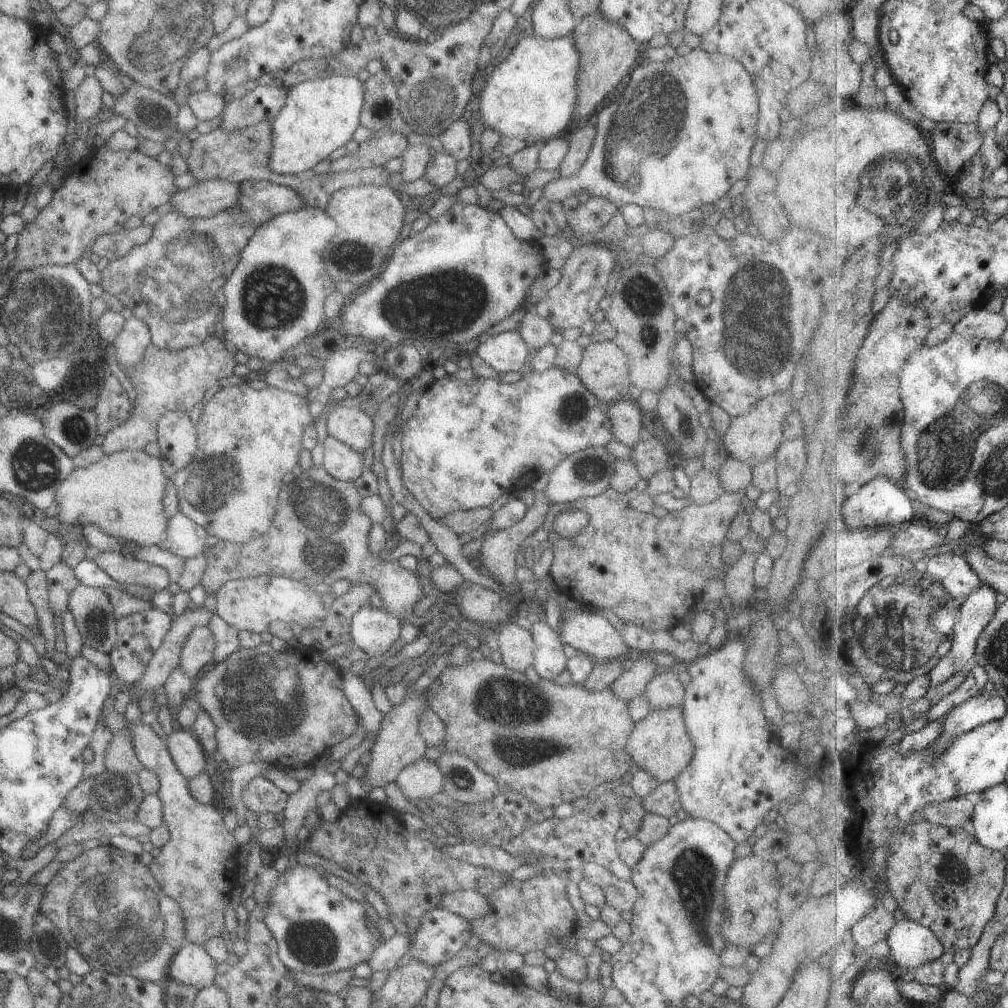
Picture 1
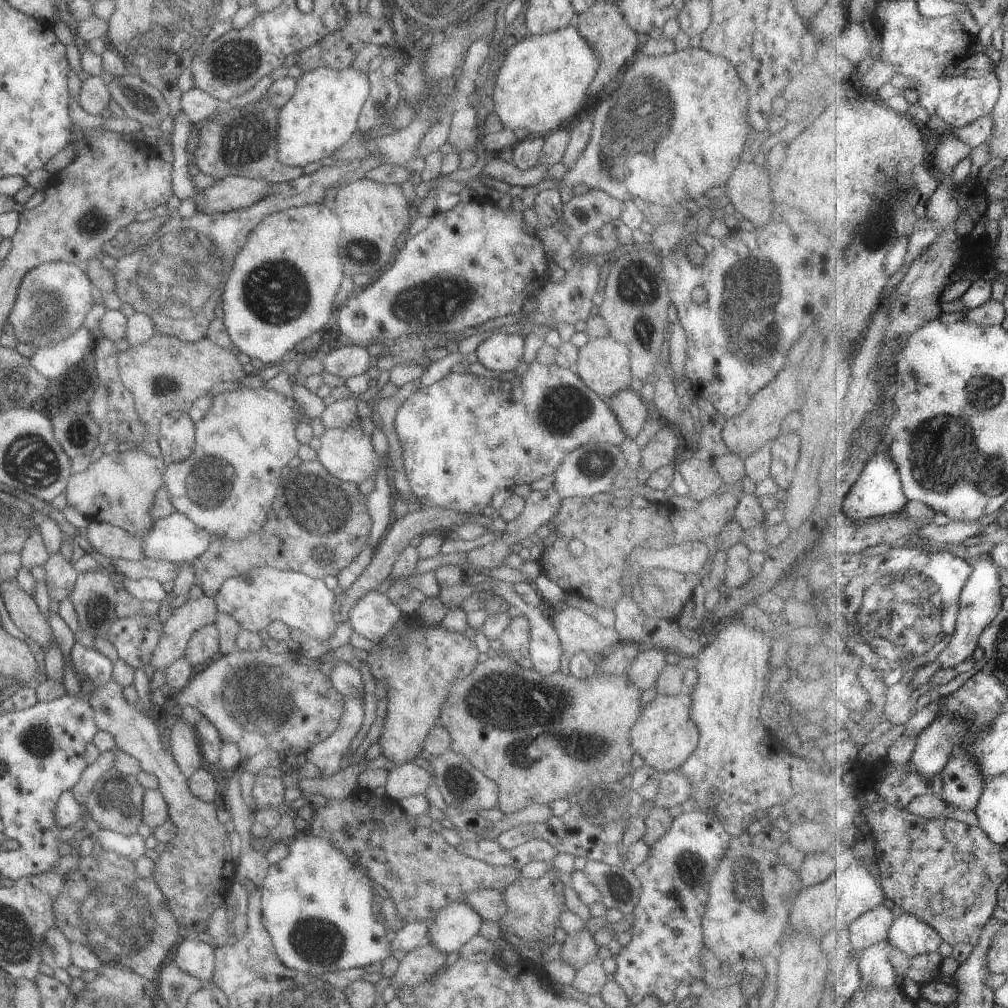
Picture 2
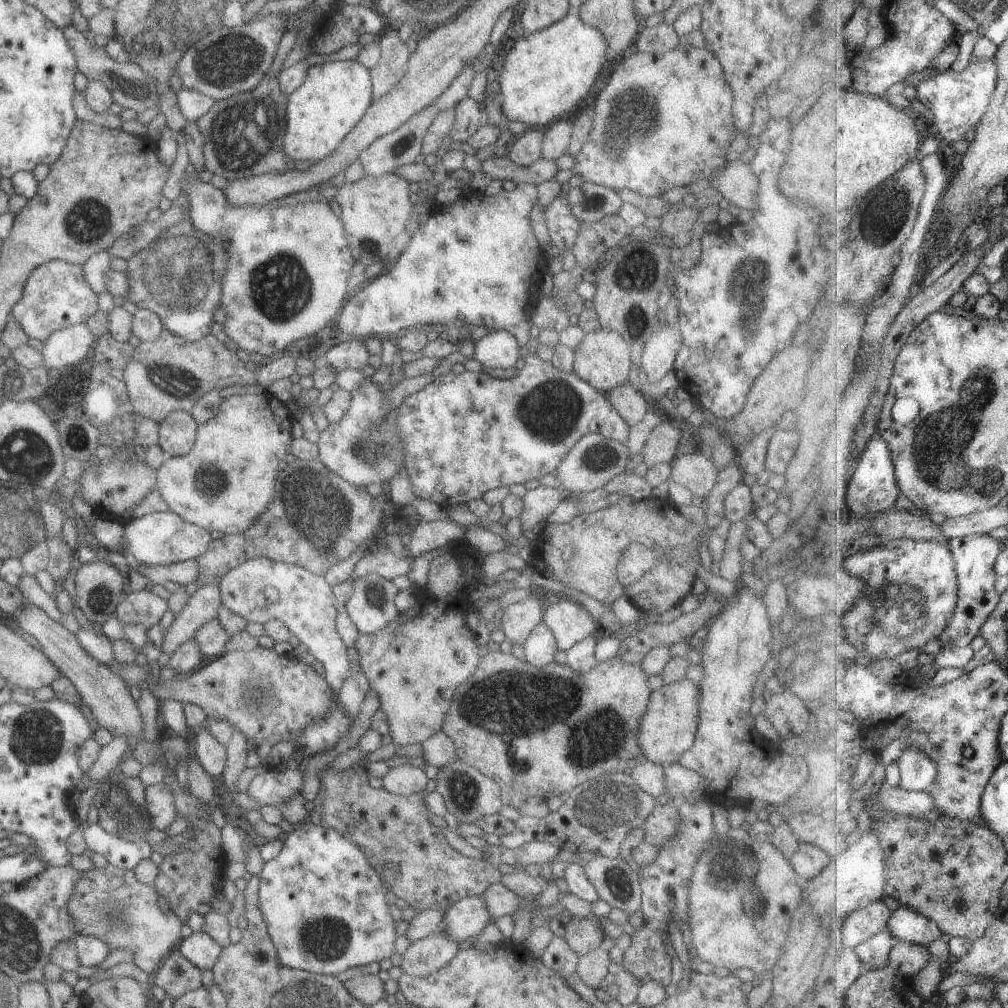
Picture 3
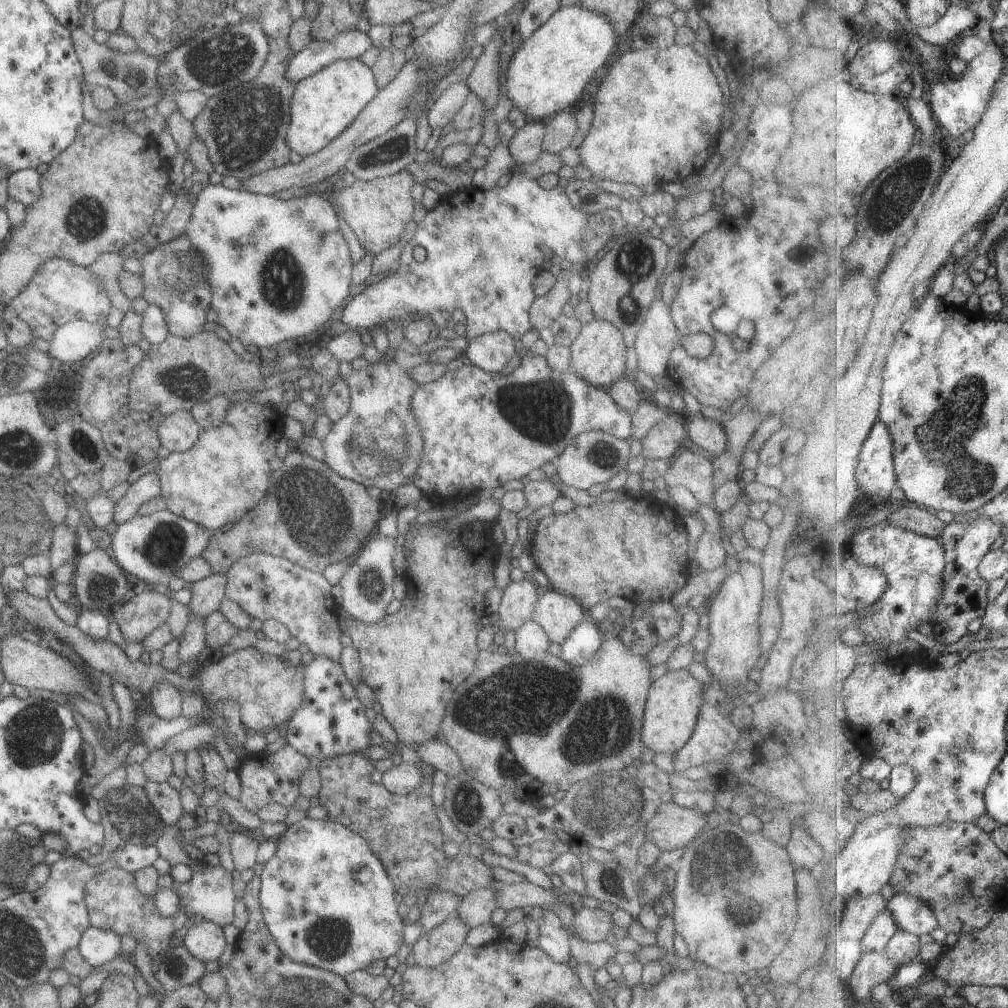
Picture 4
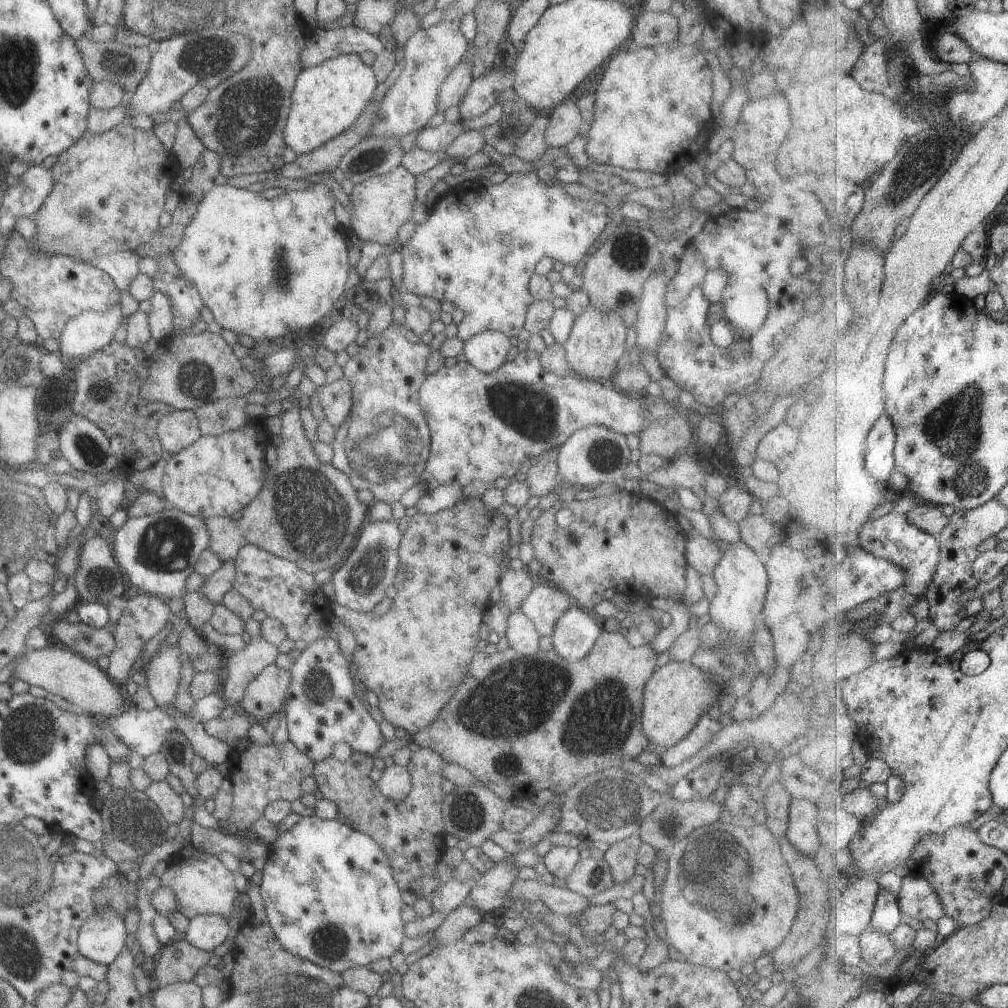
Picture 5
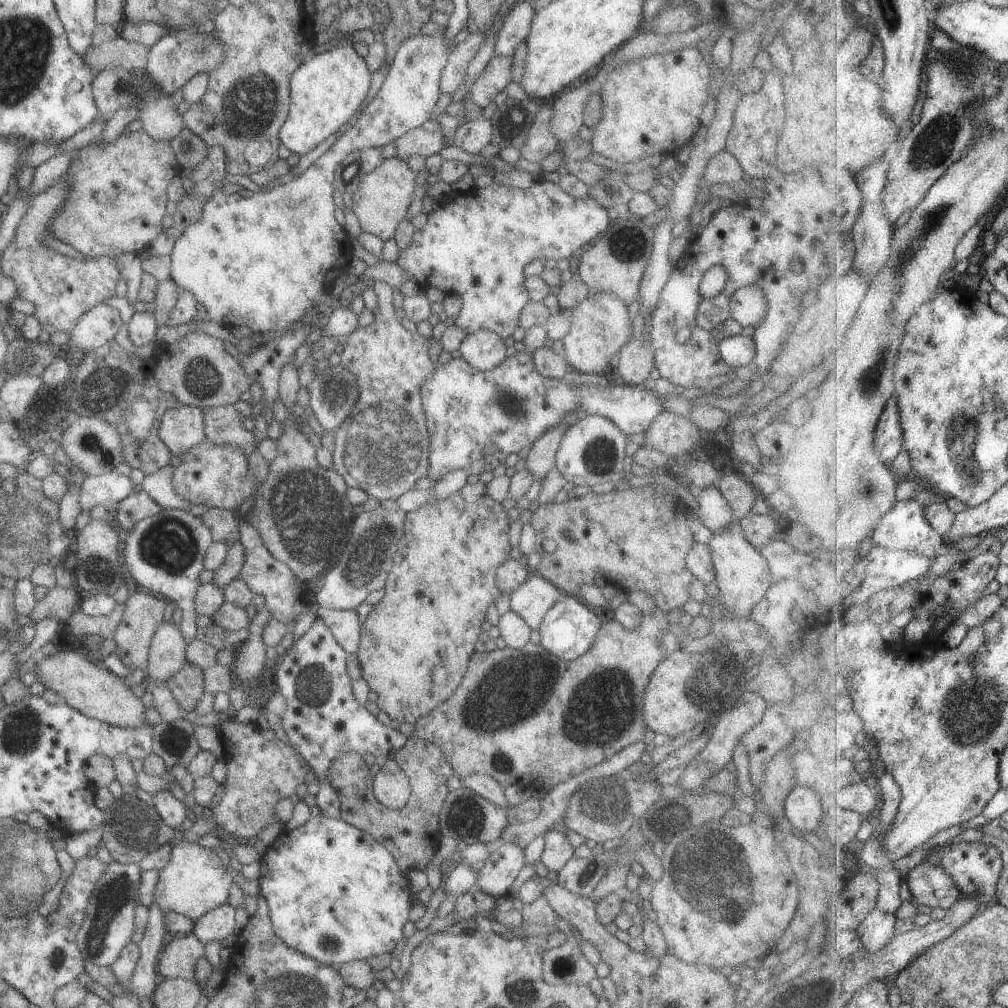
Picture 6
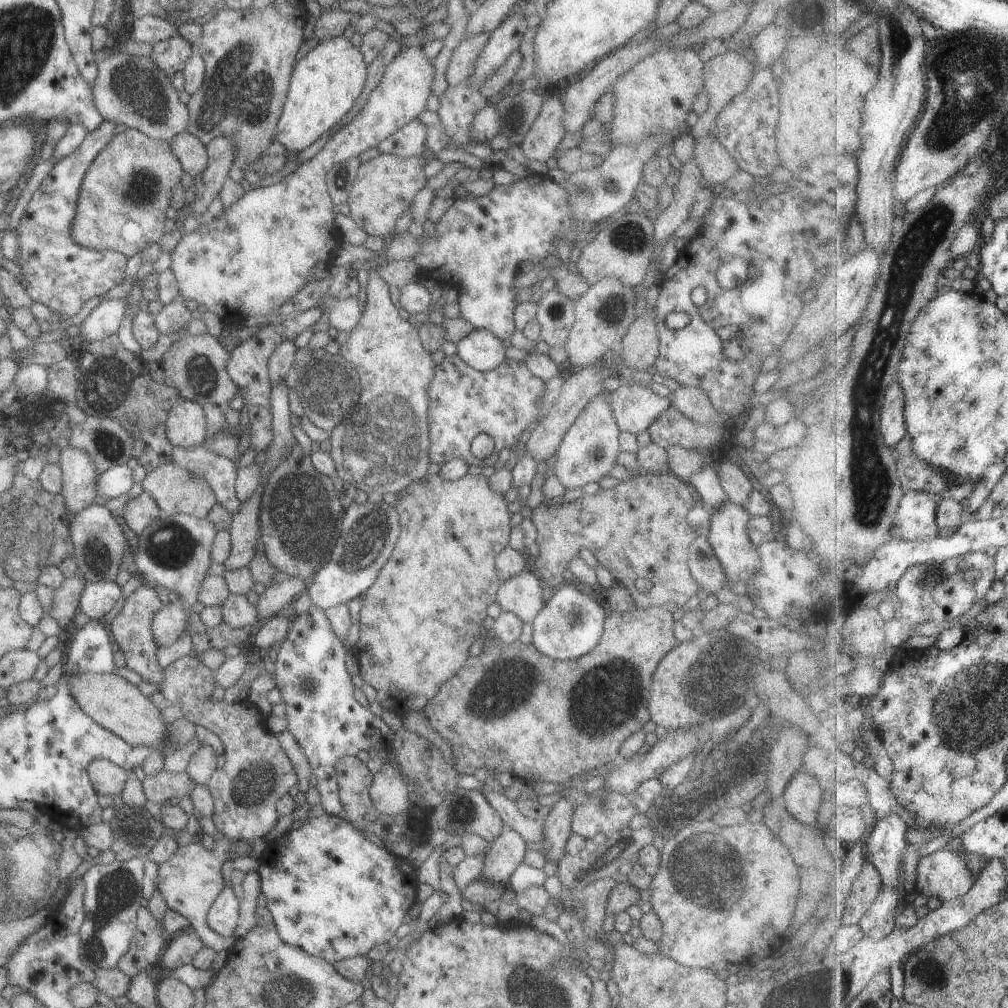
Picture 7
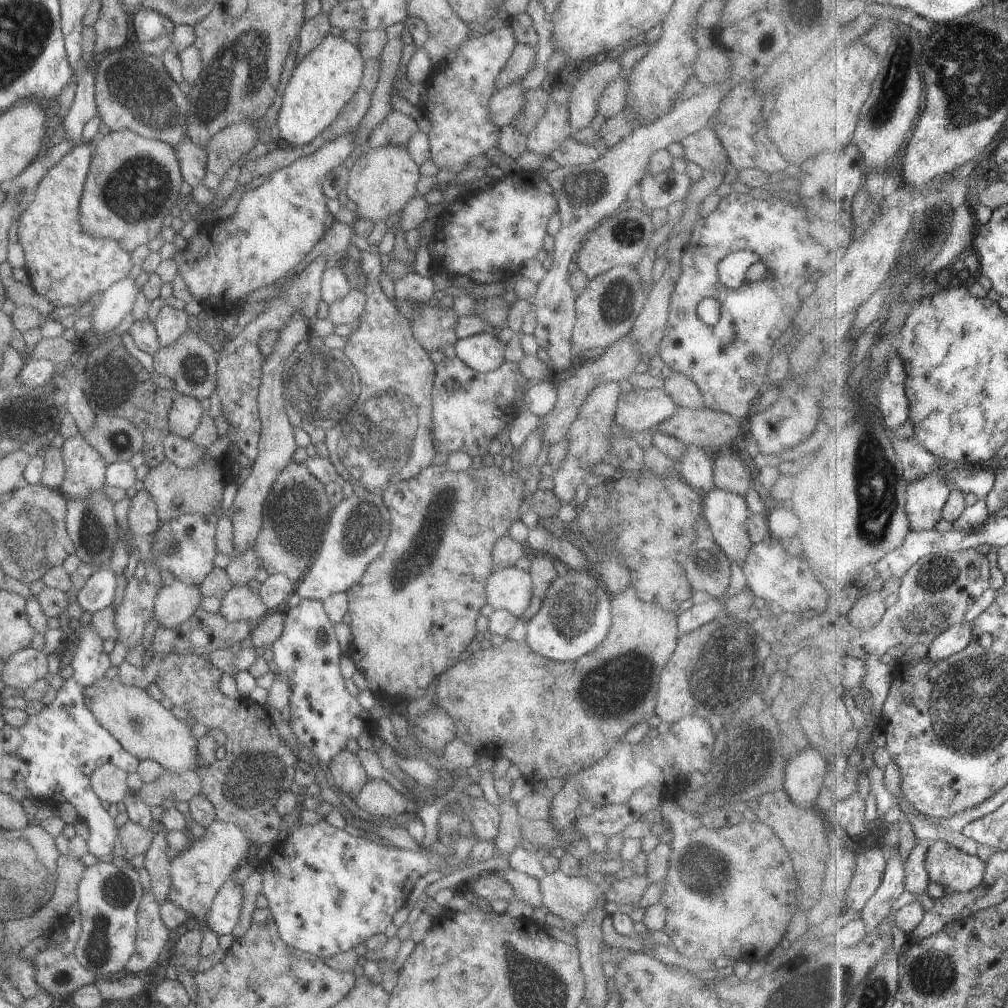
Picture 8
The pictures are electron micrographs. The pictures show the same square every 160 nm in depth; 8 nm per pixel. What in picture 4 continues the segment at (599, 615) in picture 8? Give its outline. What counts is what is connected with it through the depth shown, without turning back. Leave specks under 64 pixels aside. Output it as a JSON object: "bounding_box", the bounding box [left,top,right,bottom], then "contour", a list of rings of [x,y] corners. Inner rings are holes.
{"bounding_box":[559,619,603,667],"contour":[[[585,619],[577,623],[569,636],[560,644],[559,658],[571,667],[581,666],[598,649],[600,638],[603,637],[601,637],[597,625]]]}

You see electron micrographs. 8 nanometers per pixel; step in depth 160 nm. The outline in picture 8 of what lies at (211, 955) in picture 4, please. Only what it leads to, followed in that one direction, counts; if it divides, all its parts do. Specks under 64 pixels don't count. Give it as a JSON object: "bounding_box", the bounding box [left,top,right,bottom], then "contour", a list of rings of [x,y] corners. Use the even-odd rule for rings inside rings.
{"bounding_box":[204,879,243,935],"contour":[[[228,879],[217,890],[204,919],[207,929],[214,934],[229,935],[237,925],[239,912],[243,902],[241,884],[234,879]]]}

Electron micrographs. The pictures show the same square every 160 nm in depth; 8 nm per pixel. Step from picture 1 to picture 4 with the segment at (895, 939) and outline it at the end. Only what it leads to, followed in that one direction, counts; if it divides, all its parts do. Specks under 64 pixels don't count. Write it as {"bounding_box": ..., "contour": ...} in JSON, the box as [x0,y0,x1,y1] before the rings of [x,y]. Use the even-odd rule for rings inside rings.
{"bounding_box":[888,893,940,937],"contour":[[[895,893],[888,902],[888,910],[896,920],[899,930],[918,937],[925,936],[940,926],[933,909],[913,895]]]}

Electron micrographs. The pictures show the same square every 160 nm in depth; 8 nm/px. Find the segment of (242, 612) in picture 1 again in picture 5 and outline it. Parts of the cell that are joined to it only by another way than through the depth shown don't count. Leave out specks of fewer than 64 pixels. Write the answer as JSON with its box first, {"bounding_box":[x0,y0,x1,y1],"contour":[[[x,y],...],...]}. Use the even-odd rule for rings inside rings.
{"bounding_box":[232,544,333,644],"contour":[[[252,544],[240,547],[233,560],[235,578],[232,588],[253,610],[261,610],[266,617],[277,619],[286,630],[286,638],[303,640],[305,644],[331,636],[327,628],[333,616],[330,601],[321,591],[313,574],[303,572],[289,559],[276,557]]]}

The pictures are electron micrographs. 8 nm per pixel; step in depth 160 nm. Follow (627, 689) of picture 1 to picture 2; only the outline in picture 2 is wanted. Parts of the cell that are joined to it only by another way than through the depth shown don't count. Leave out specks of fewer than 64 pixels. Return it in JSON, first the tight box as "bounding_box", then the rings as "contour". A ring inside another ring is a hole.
{"bounding_box":[624,647,667,691],"contour":[[[655,647],[641,648],[624,672],[630,685],[642,691],[651,687],[657,675],[666,665],[666,655],[667,652]]]}

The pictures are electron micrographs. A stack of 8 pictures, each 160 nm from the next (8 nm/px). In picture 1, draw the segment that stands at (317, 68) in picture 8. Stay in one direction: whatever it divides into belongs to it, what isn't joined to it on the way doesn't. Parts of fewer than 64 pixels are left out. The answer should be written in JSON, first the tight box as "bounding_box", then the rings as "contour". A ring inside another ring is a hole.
{"bounding_box":[267,75,364,175],"contour":[[[347,75],[306,79],[287,89],[283,106],[270,121],[272,143],[267,168],[280,175],[296,175],[345,145],[359,124],[363,97],[364,83]]]}

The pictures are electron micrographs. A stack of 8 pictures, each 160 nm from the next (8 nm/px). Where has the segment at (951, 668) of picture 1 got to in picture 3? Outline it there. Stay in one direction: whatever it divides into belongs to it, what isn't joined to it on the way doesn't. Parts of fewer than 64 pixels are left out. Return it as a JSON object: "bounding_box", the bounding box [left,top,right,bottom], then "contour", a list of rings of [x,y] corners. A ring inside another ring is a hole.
{"bounding_box":[938,535,1003,650],"contour":[[[969,535],[968,537],[951,539],[949,548],[956,560],[960,592],[958,593],[958,605],[954,617],[945,632],[938,638],[942,650],[969,646],[981,634],[982,626],[995,612],[997,605],[1000,604],[1000,595],[995,590],[995,582],[997,582],[999,575],[994,569],[998,556],[1003,549],[999,540],[988,535]]]}

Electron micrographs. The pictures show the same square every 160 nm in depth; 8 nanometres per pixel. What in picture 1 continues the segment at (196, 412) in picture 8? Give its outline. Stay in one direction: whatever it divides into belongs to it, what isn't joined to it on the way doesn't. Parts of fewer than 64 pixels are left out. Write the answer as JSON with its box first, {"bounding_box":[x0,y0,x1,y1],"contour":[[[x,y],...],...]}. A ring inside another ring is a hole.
{"bounding_box":[156,411,196,476],"contour":[[[169,411],[156,424],[156,440],[163,474],[170,476],[187,466],[196,451],[194,424],[186,413]]]}

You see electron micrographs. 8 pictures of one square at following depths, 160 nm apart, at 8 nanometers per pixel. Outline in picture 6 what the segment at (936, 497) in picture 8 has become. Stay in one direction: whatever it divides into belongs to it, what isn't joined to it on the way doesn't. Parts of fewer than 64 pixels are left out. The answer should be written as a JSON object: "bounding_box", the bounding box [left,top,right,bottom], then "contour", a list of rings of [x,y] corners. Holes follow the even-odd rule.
{"bounding_box":[870,500,943,559],"contour":[[[915,500],[897,501],[896,505],[879,521],[872,532],[870,545],[889,550],[903,550],[917,553],[929,559],[937,558],[943,552],[943,535],[936,531],[925,516],[926,506]]]}

